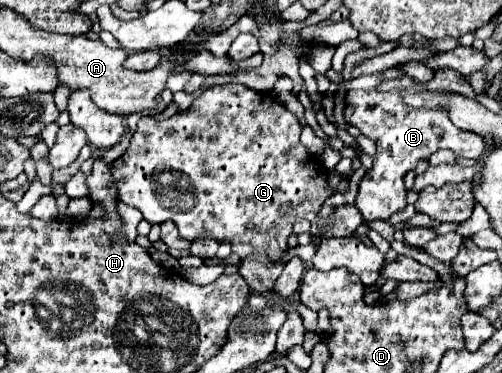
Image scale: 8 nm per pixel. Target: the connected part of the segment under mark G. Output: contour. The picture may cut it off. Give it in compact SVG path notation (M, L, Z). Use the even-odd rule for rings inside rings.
M215 87L203 91L187 111L165 121L141 117L129 149L111 165L111 173L119 199L139 209L145 221L161 223L171 219L187 241L197 241L203 233L211 233L217 243L231 243L233 253L239 257L263 253L271 263L277 263L287 249L293 223L297 219L315 219L329 195L349 189L349 181L343 179L337 189L329 191L329 173L301 145L301 129L299 119L267 93L255 93L245 87Z

